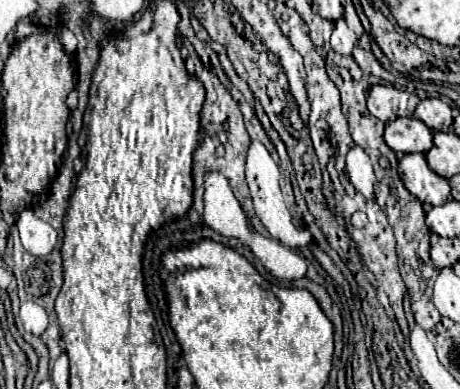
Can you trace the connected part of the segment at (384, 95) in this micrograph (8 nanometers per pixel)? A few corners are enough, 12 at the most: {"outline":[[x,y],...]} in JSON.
{"outline":[[372,86],[368,110],[382,122],[414,116],[420,98]]}

